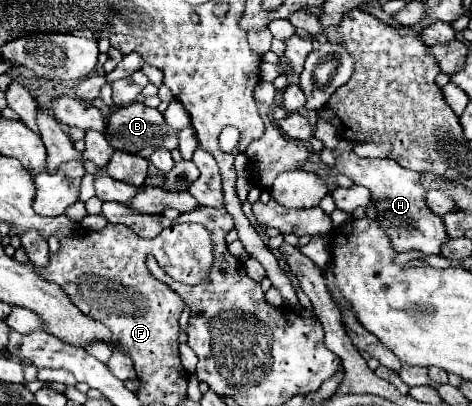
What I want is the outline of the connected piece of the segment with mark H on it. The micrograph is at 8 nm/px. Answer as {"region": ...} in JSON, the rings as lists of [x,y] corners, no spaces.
{"region":[[[339,140],[335,152],[335,168],[349,176],[355,184],[371,190],[371,198],[377,200],[377,218],[383,222],[383,230],[391,236],[391,244],[397,252],[419,250],[423,254],[441,254],[441,244],[447,240],[443,230],[443,222],[437,214],[431,214],[427,206],[423,206],[425,190],[419,186],[419,174],[405,170],[391,158],[359,158],[353,152],[353,142]]]}

